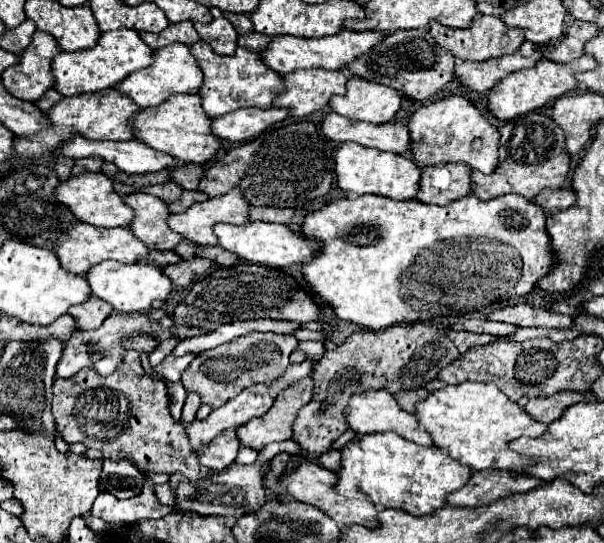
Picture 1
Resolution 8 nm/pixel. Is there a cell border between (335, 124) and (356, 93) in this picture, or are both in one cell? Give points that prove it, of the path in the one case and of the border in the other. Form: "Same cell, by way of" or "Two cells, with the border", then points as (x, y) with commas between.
Two cells, with the border (329, 110), (335, 111), (338, 115), (347, 117), (352, 121), (365, 121), (376, 125), (389, 123), (396, 119)

